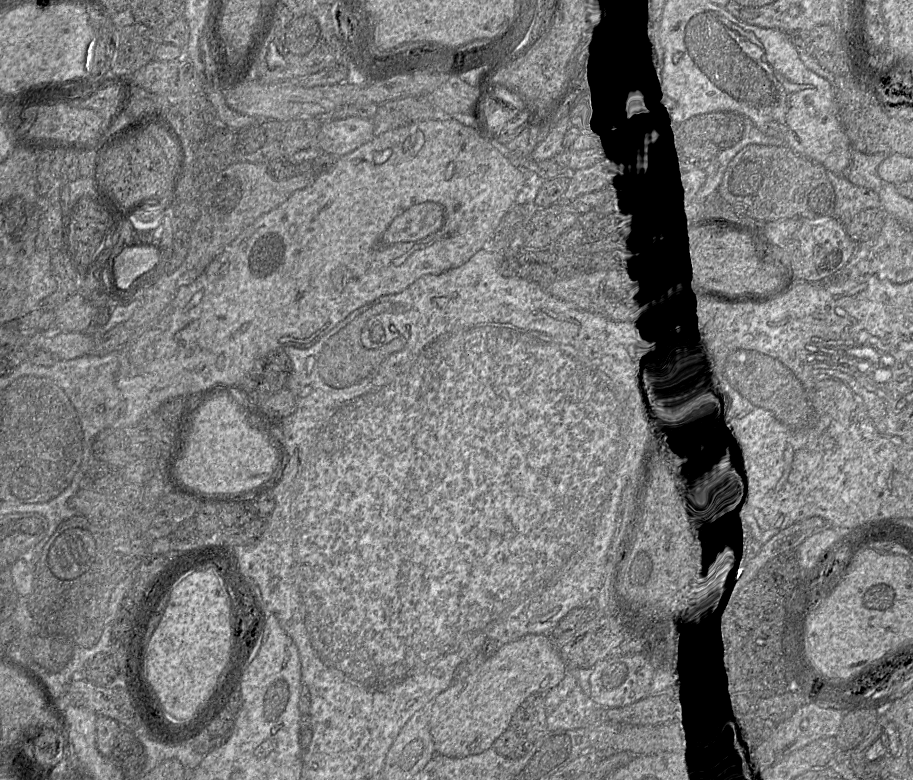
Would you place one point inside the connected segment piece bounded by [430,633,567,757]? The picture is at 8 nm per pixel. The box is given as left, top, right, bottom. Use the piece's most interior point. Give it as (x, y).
(467, 718)

